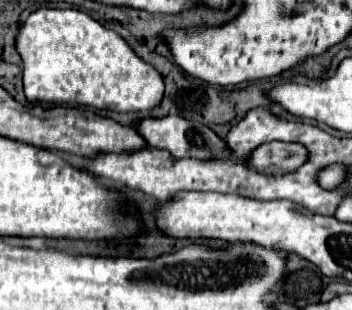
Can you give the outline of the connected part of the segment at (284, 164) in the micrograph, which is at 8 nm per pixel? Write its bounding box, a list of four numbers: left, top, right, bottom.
[245,141,309,175]

